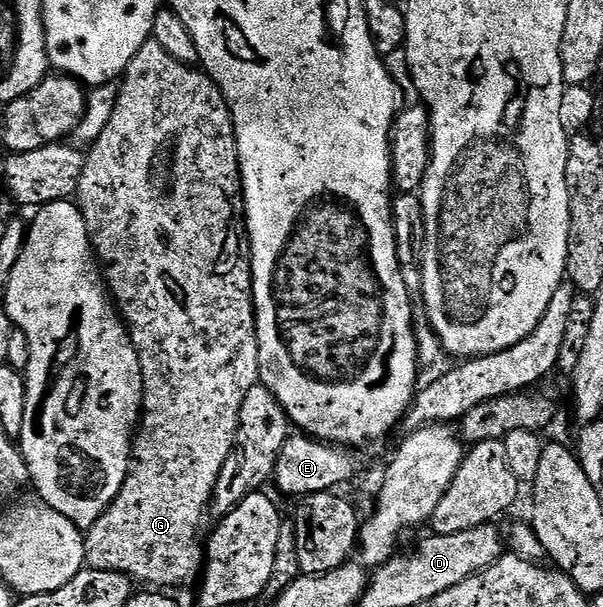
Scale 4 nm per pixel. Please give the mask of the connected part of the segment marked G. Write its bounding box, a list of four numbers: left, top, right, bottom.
[75,40,260,587]

